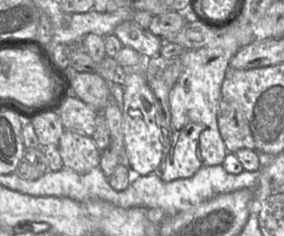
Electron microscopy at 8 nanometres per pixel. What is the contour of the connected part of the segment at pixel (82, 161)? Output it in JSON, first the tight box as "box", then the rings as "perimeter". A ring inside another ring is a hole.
{"box":[57,130,102,173],"perimeter":[[[65,130],[57,145],[63,165],[79,173],[99,167],[102,152],[91,136]]]}

